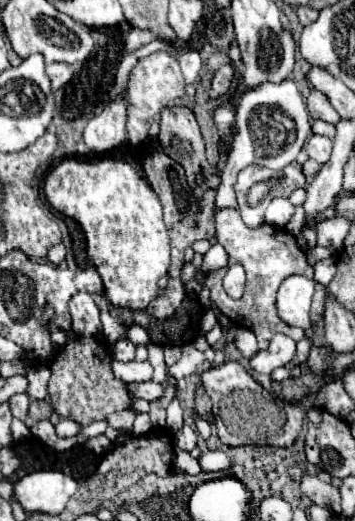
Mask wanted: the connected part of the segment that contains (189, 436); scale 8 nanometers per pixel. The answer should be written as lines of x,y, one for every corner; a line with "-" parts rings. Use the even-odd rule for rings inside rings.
184,425
180,431
174,433
174,445
182,451
192,451
196,447
196,431

